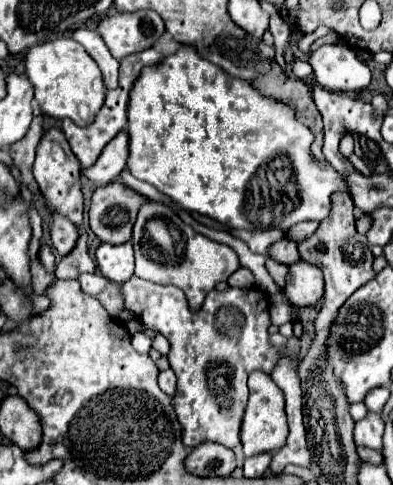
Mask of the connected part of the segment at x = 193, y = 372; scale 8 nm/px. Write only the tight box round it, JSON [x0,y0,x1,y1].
[121,276,281,448]

